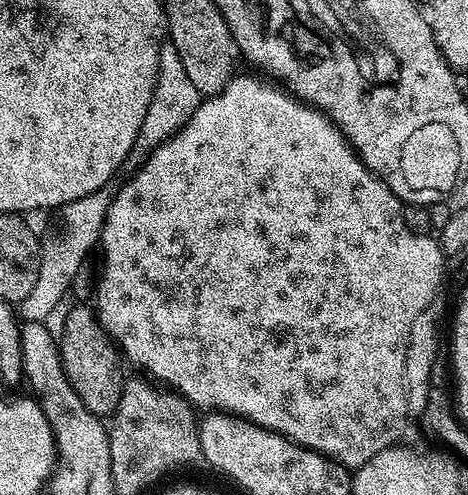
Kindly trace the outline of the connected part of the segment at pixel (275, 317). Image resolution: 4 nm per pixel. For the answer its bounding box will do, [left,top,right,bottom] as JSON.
[95,76,447,468]

